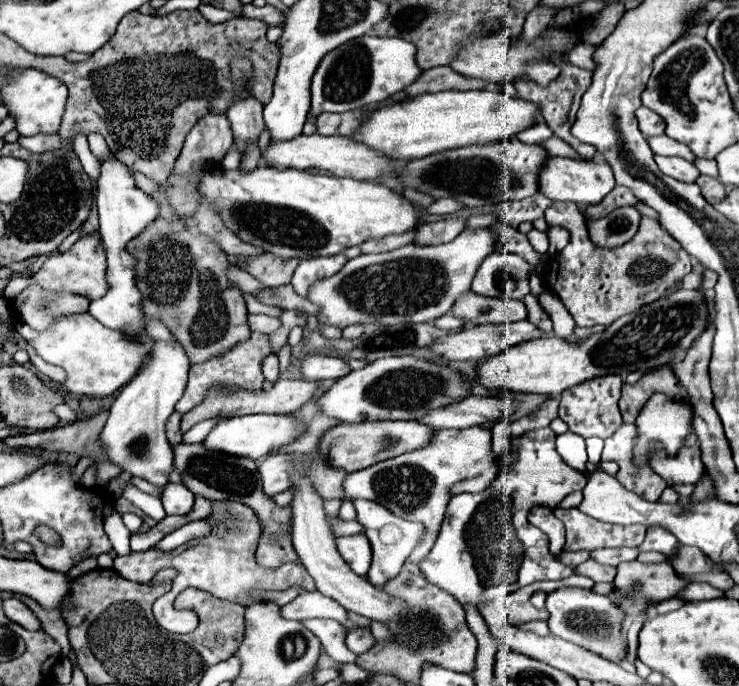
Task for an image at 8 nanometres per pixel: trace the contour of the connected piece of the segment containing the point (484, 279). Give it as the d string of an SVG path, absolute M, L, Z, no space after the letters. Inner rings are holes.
M496 250L480 264L472 282L472 292L490 298L524 300L524 296L530 294L528 274L530 264L524 258Z

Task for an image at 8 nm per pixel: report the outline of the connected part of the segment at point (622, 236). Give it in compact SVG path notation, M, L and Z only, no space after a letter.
M624 206L624 208L612 210L612 214L600 220L586 218L586 226L590 232L590 240L596 246L614 248L614 246L628 242L638 232L640 220L642 216L634 206Z

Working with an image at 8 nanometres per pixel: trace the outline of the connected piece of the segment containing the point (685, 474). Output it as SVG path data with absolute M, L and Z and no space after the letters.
M656 446L650 466L660 478L672 484L694 484L704 474L704 464L700 460L700 446L682 446L676 458L664 458L664 450Z

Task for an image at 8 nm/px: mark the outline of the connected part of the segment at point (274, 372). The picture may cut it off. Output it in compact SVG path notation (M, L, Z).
M270 354L268 358L264 358L262 372L264 372L268 384L274 384L278 380L278 356L276 354Z

